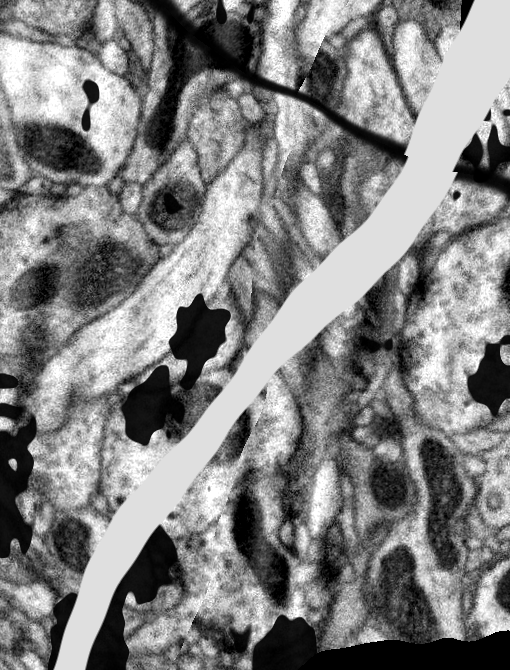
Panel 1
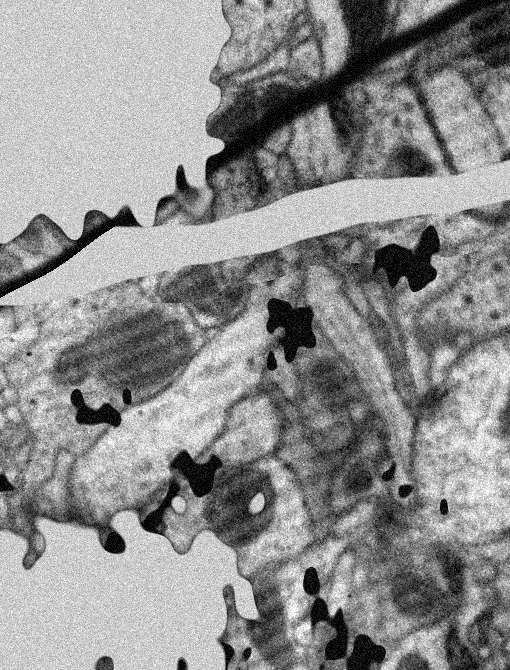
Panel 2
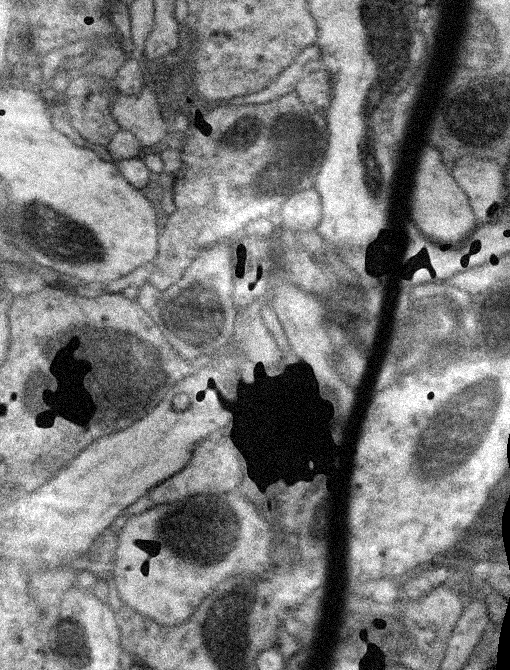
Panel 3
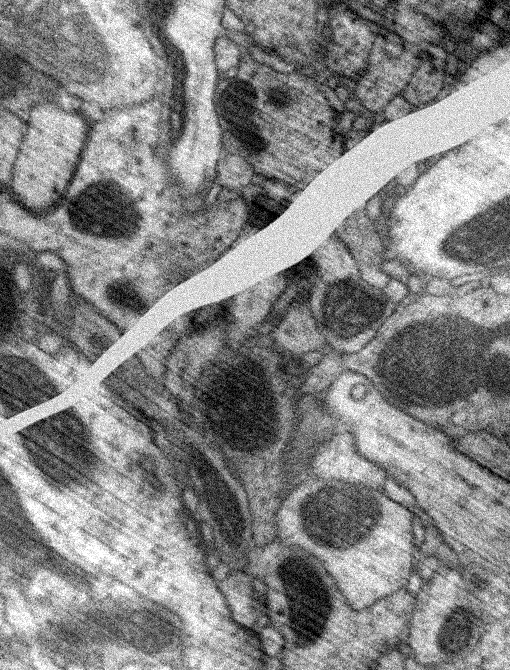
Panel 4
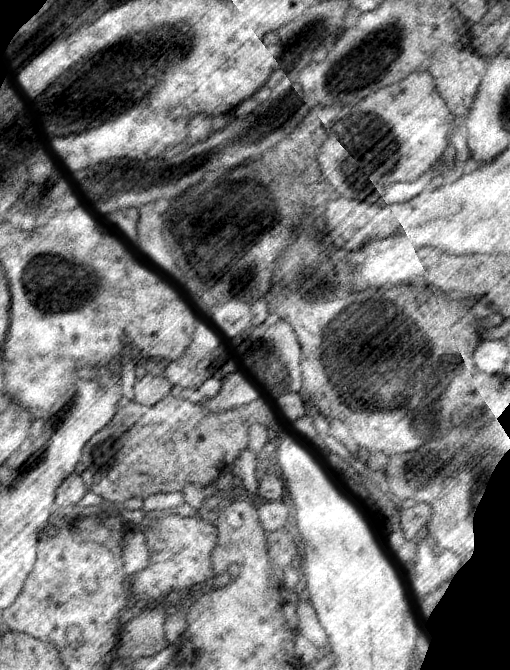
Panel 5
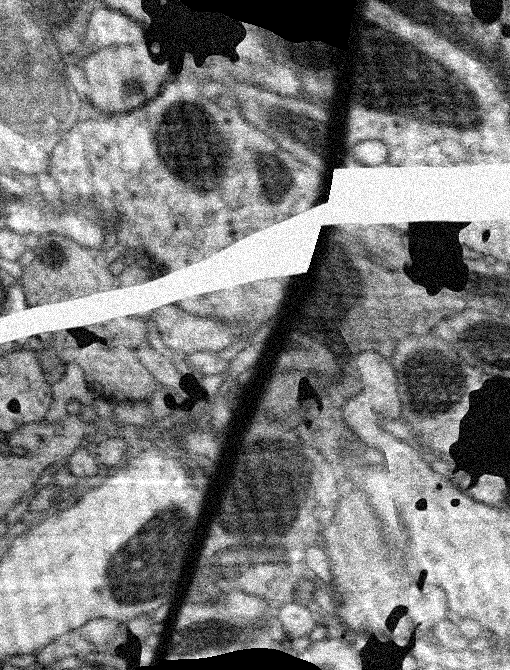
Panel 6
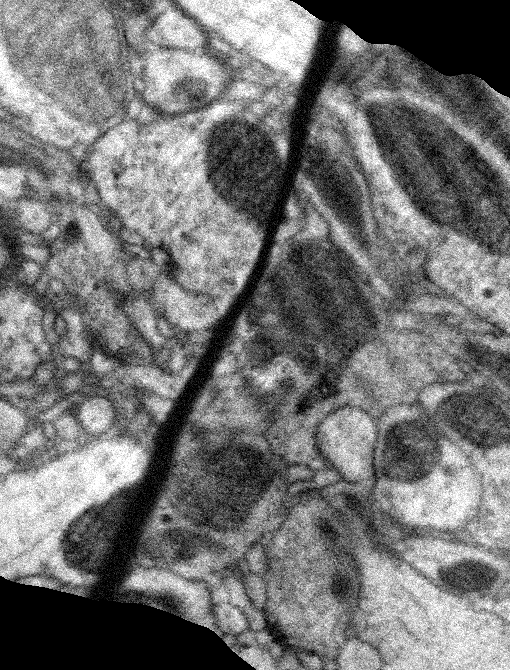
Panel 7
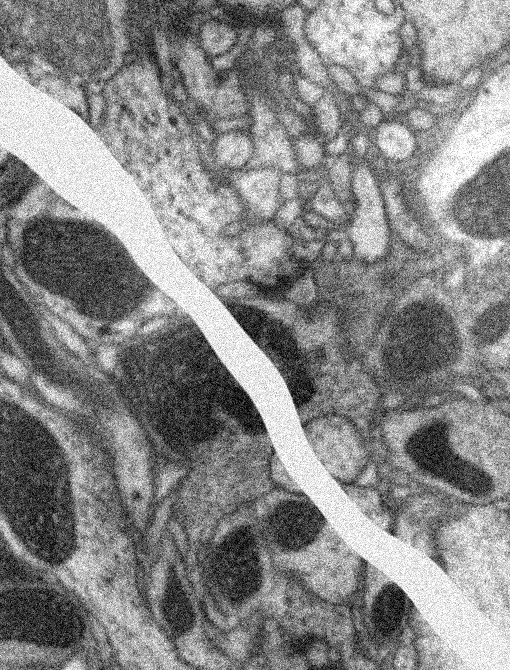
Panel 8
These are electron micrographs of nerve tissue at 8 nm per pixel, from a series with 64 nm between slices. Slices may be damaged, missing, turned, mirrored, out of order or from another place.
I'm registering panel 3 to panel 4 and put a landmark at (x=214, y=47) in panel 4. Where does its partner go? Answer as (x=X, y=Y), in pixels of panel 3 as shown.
(x=327, y=81)

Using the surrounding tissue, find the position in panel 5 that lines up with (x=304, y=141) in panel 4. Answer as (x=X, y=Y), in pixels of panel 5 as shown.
(x=196, y=445)

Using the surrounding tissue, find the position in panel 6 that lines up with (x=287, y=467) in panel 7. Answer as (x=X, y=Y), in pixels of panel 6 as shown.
(x=320, y=458)

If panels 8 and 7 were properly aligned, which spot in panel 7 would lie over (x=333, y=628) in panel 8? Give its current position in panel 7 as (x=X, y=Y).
(x=502, y=528)

